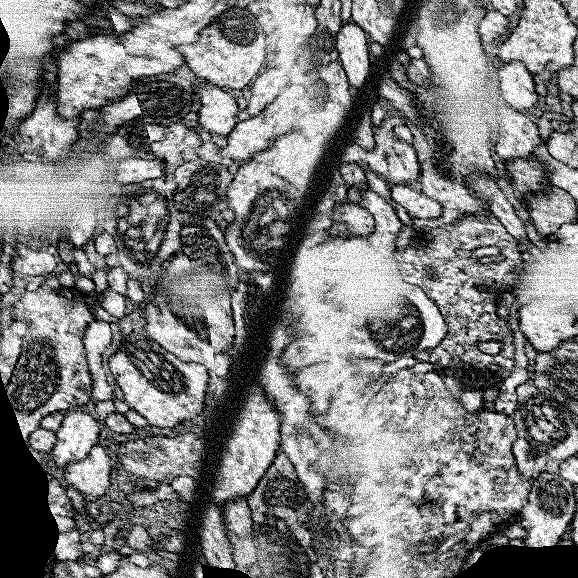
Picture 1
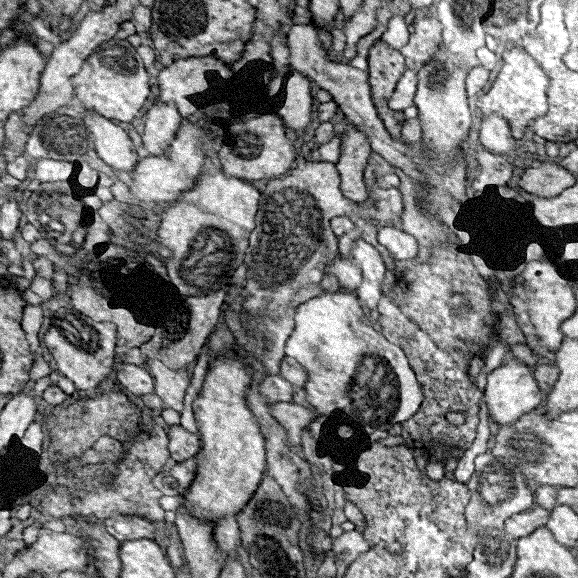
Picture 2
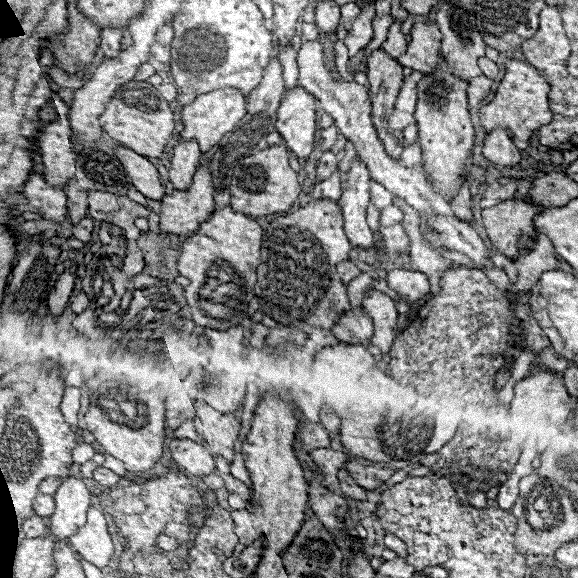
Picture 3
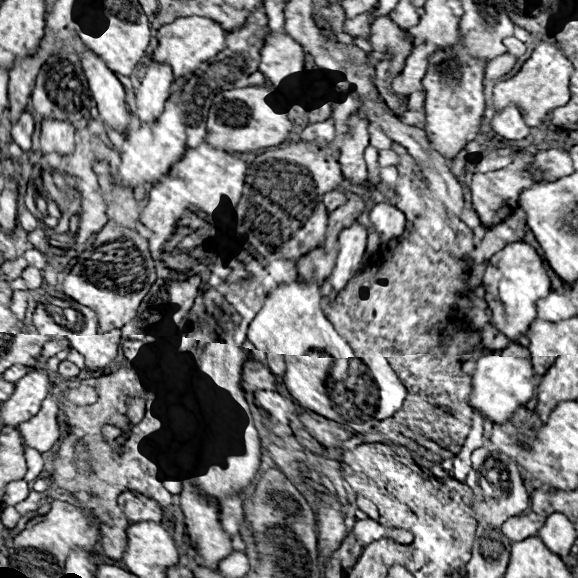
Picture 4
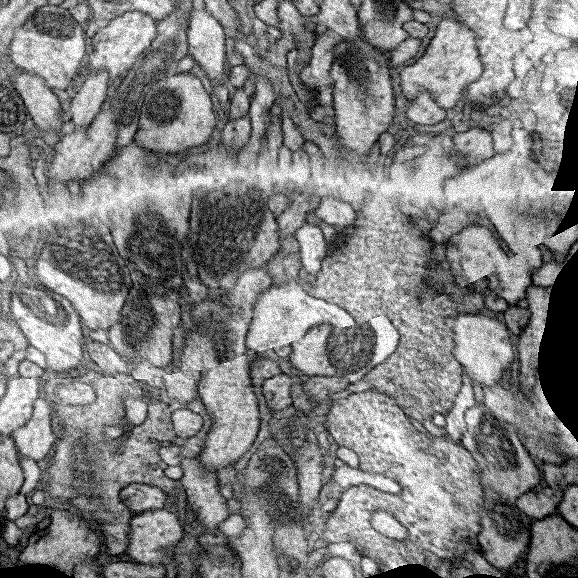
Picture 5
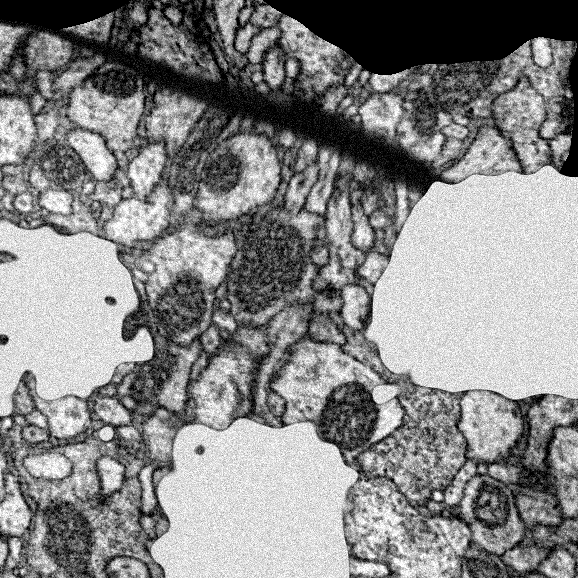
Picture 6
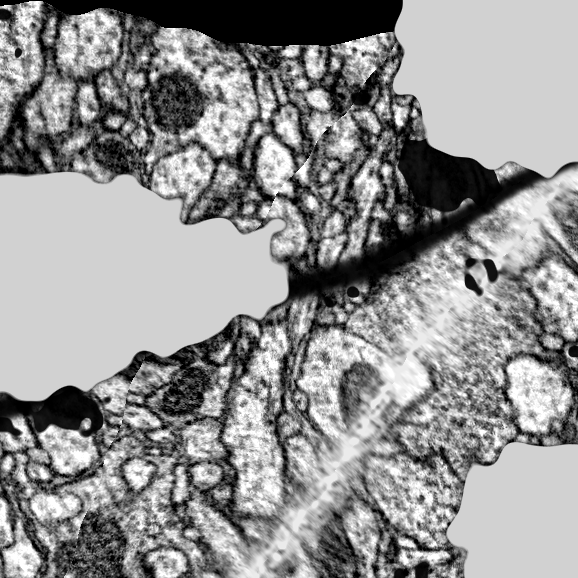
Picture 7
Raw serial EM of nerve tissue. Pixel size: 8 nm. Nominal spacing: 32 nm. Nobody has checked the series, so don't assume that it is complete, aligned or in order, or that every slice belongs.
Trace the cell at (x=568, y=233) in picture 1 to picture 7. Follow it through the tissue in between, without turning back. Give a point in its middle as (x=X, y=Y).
(x=564, y=298)

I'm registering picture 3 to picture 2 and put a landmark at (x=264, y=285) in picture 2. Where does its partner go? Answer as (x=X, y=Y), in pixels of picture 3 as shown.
(x=278, y=324)

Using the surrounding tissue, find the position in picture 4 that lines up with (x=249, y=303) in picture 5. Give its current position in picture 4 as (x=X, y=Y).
(x=266, y=292)

